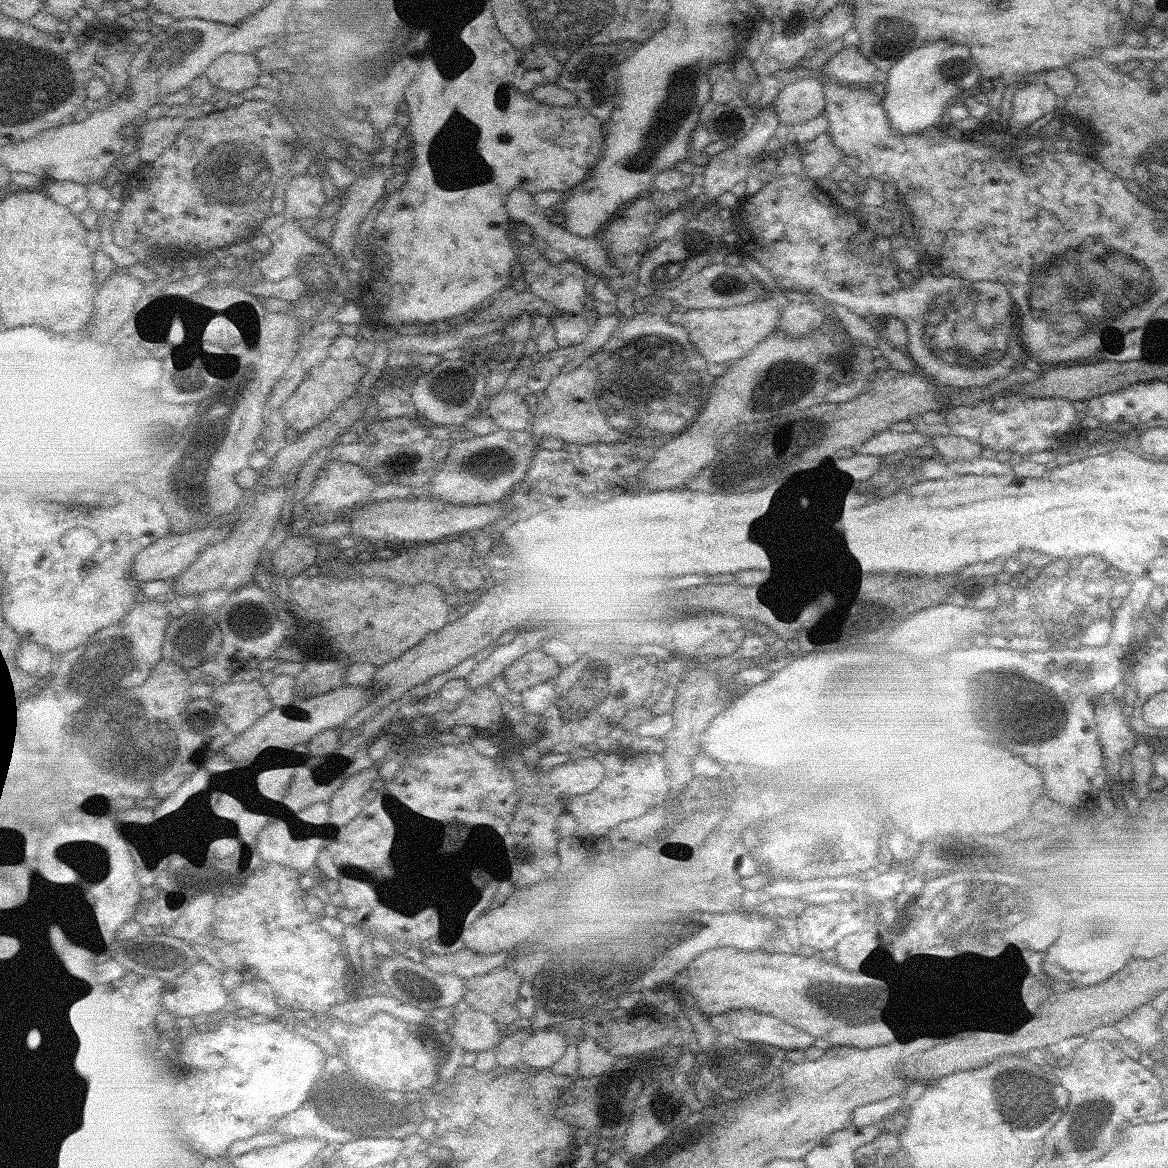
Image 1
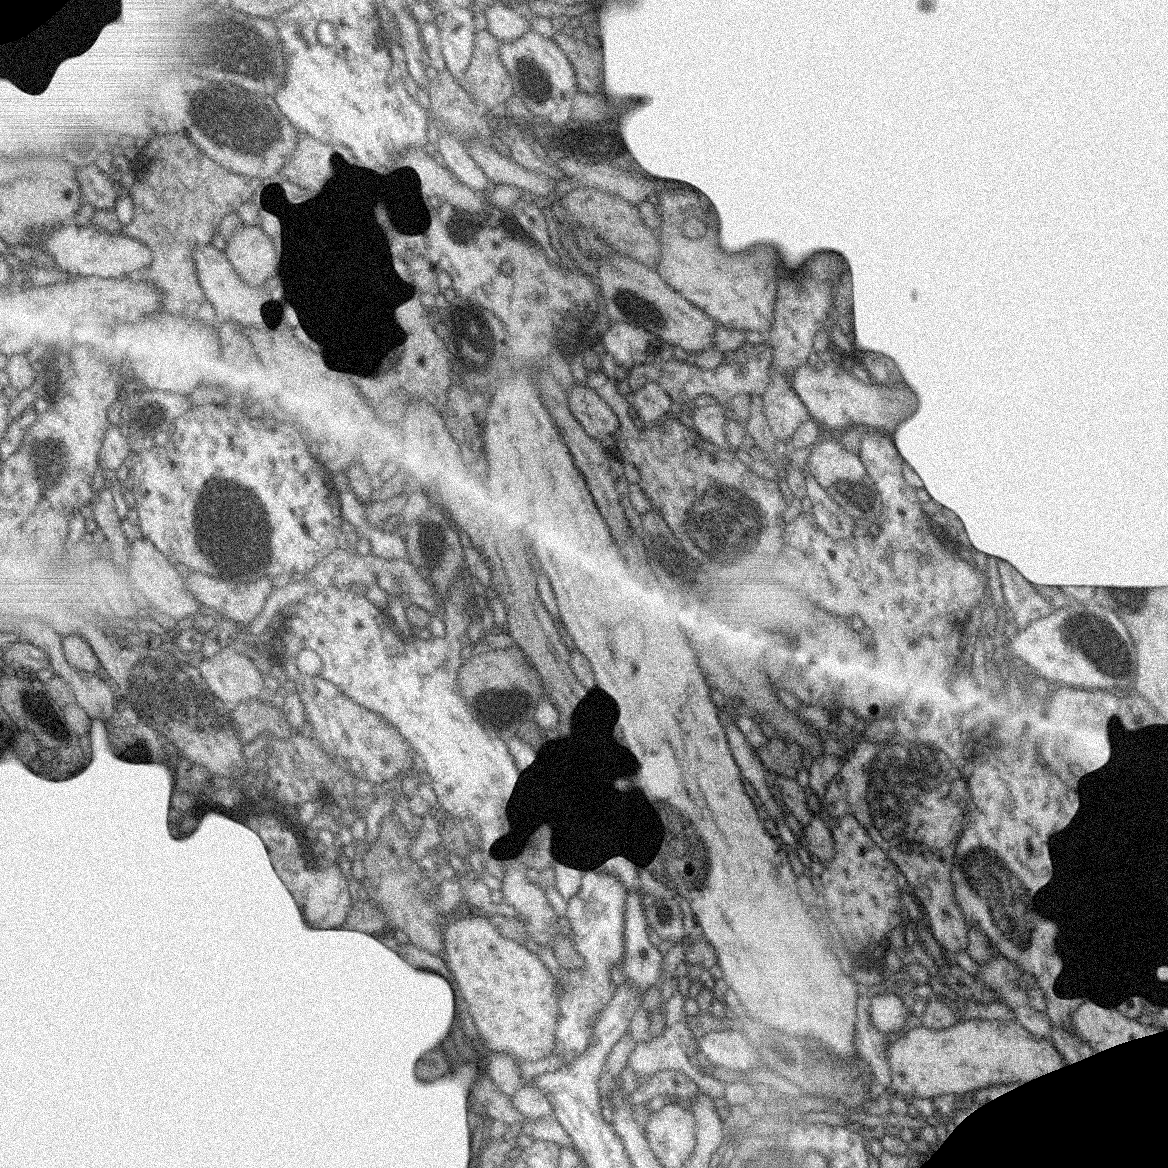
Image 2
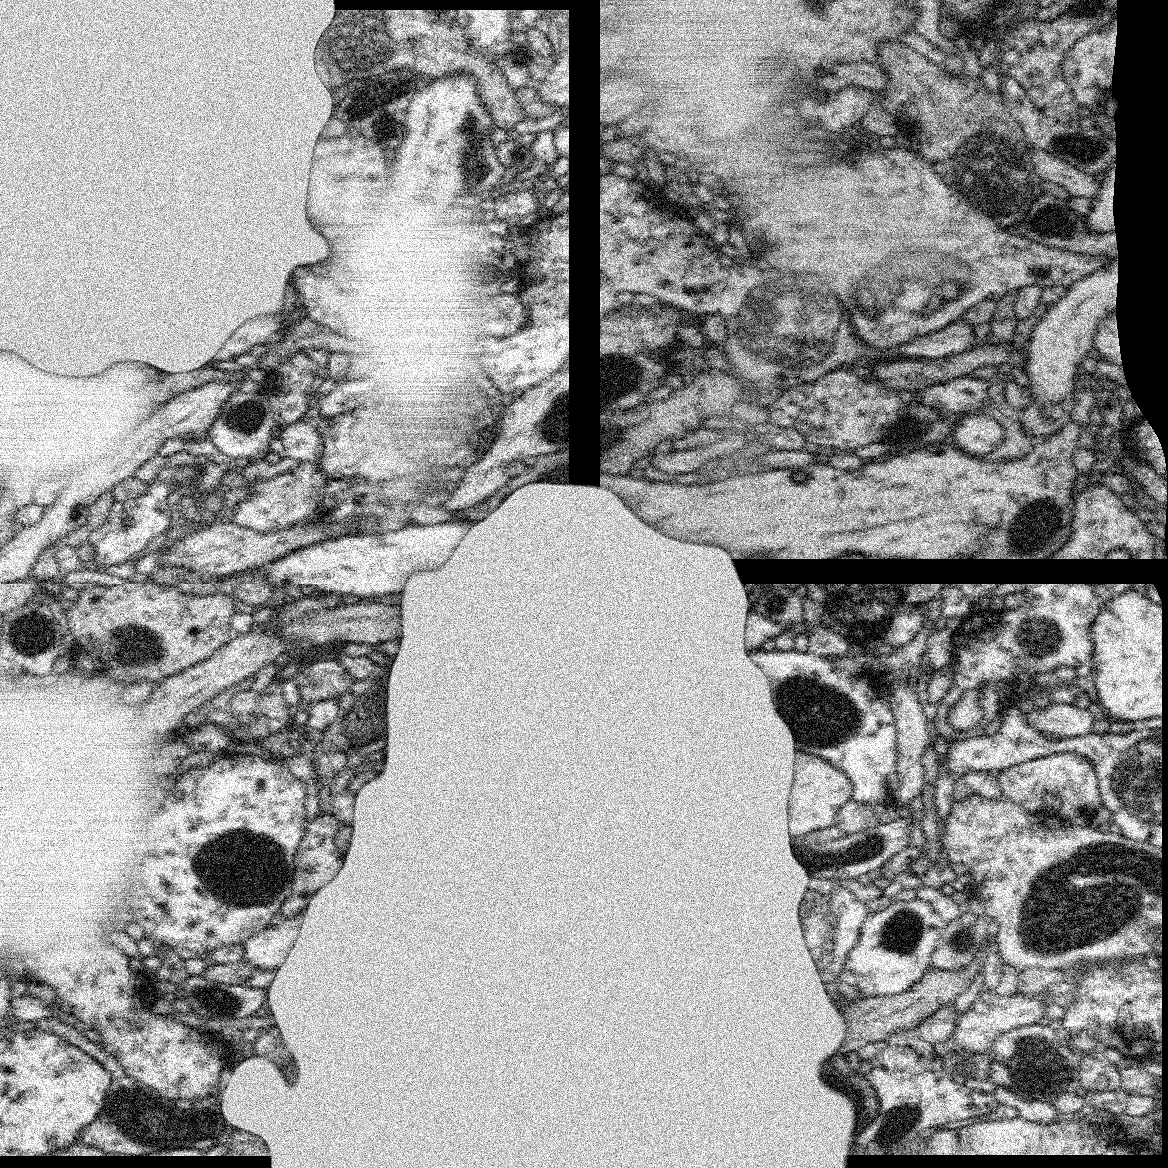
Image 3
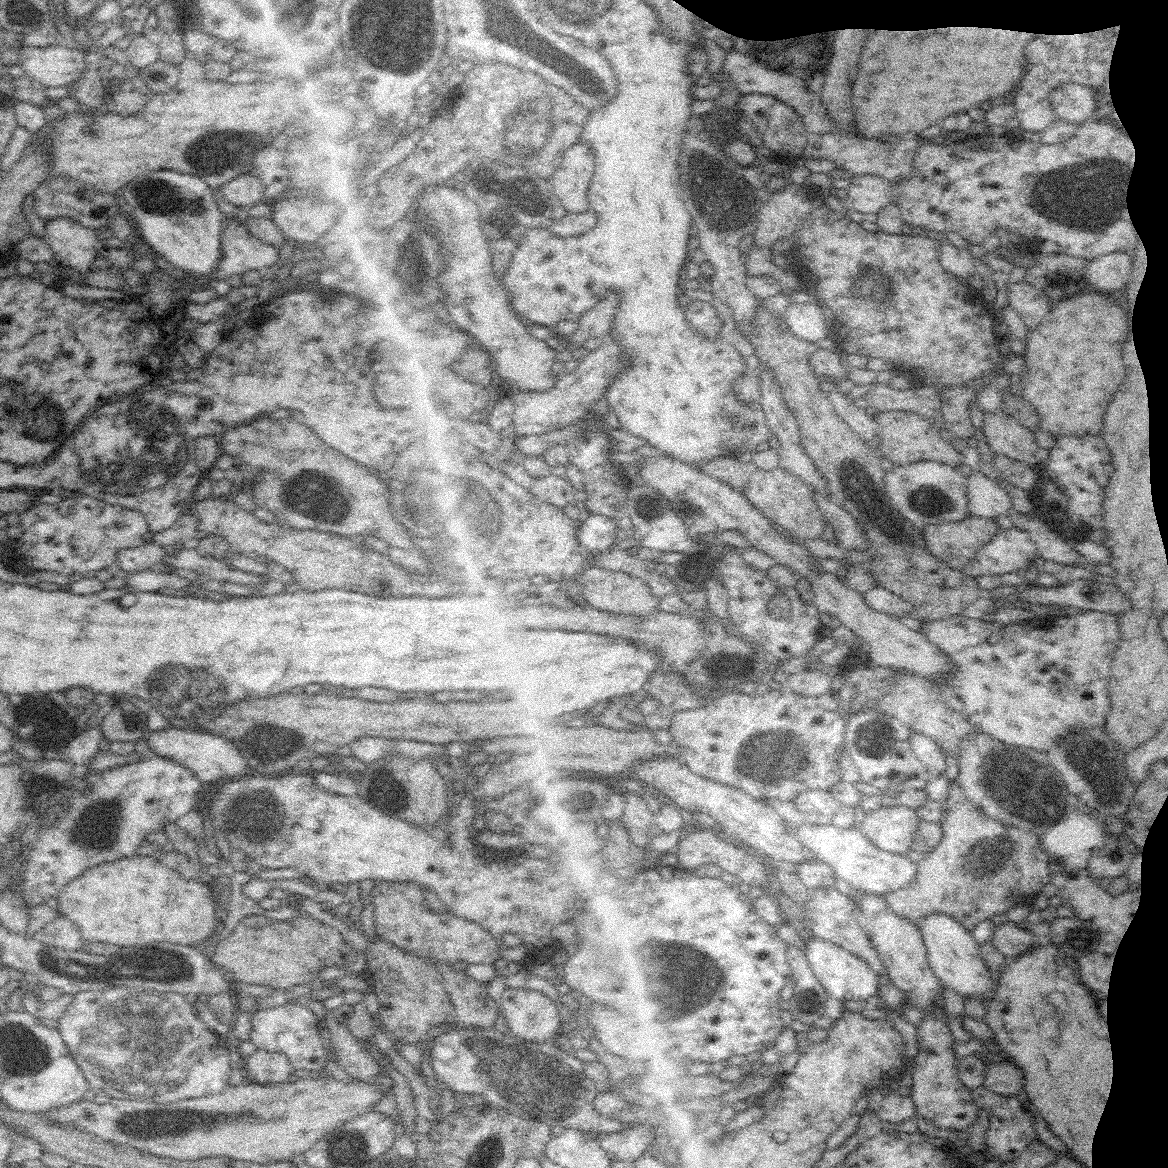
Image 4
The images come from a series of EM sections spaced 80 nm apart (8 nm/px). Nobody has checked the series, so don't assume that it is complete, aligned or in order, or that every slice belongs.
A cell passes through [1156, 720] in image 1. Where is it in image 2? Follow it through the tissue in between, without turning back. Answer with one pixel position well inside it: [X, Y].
[669, 1133]

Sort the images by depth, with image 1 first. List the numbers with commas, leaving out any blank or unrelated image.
1, 3, 4, 2

